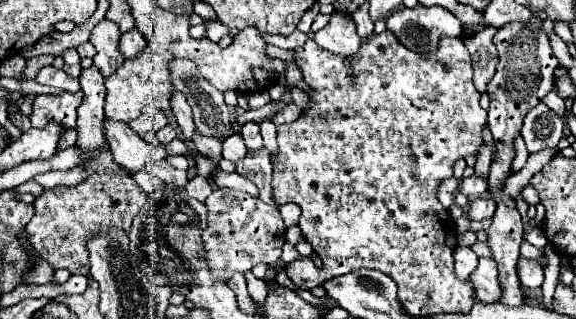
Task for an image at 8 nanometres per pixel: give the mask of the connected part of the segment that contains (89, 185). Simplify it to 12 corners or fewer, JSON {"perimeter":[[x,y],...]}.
{"perimeter":[[84,69],[78,147],[90,177],[44,191],[26,225],[54,267],[88,275],[86,239],[130,229],[148,195],[102,131],[104,77]]}

